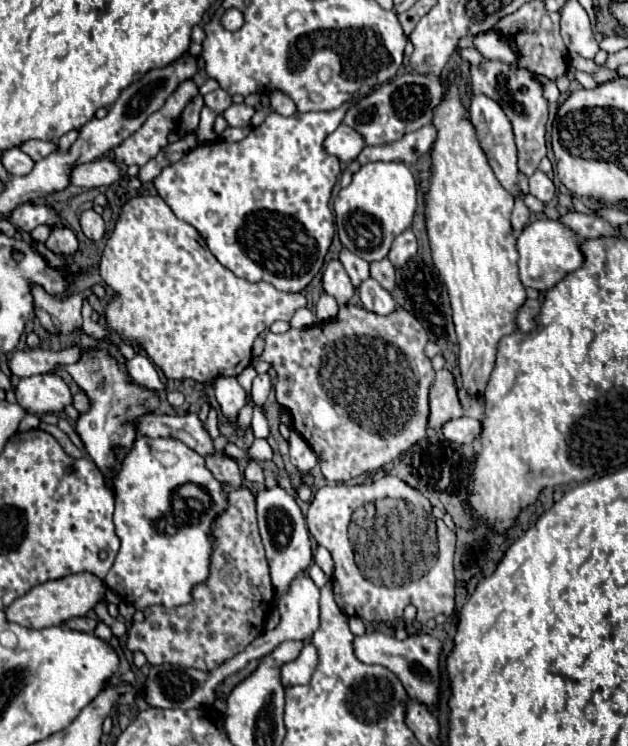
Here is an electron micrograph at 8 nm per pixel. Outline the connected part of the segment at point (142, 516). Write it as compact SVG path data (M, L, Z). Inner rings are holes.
M139 437L133 443L127 457L123 459L121 471L115 475L113 491L115 491L113 523L121 539L121 549L117 553L117 559L109 575L105 577L107 587L115 591L121 597L121 601L133 605L139 611L151 605L177 607L177 605L189 603L193 599L191 597L193 587L203 583L209 577L209 559L213 553L211 527L215 519L221 517L227 509L225 485L217 481L213 473L205 467L205 459L199 457L199 453L195 453L193 449L187 449L187 445L183 445L181 441Z

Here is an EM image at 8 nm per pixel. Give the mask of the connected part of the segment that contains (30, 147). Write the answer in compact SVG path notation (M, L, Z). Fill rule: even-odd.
M29 139L29 141L23 141L19 145L19 149L23 153L27 153L33 161L41 161L45 159L49 153L57 151L57 145L53 141L35 141L35 139Z

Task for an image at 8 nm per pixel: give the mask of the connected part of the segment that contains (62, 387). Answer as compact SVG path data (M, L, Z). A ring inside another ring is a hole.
M33 375L19 379L15 387L17 403L31 415L61 413L73 403L71 391L59 375Z

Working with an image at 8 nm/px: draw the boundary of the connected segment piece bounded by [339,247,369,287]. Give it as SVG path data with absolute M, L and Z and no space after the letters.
M345 247L341 249L339 261L345 265L345 269L347 269L347 273L349 273L349 277L351 277L355 287L359 287L359 281L369 277L369 263L363 261L359 255L351 253L349 249L345 249Z

